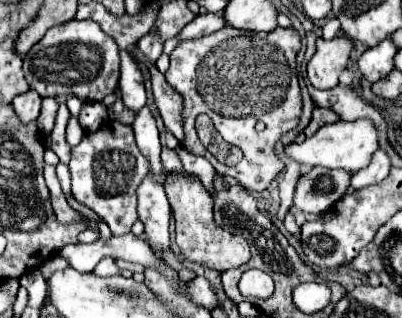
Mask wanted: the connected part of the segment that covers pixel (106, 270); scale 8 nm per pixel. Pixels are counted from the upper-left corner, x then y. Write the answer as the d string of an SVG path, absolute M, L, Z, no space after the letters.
M109 257L103 258L101 262L95 267L94 273L102 277L108 277L112 275L122 275L124 277L132 277L130 271L120 269L116 264L115 260Z

